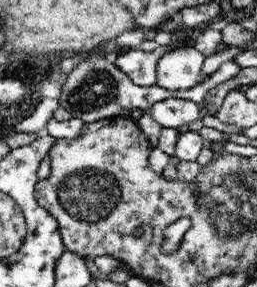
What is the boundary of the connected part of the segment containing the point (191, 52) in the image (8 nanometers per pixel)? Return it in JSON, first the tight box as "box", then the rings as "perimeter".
{"box":[156,47,205,91],"perimeter":[[[193,47],[166,52],[156,67],[156,84],[160,89],[169,91],[185,91],[195,87],[201,79],[205,59]]]}

